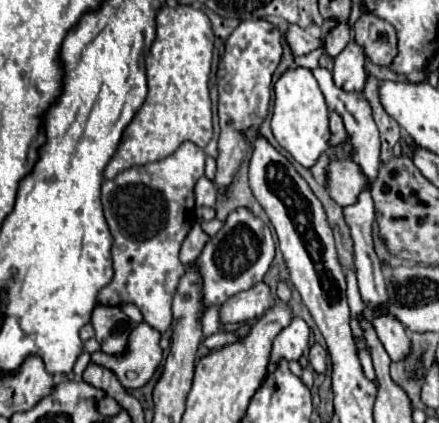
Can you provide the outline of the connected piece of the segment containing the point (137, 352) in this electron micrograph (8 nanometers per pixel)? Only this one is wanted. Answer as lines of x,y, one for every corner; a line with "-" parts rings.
140,323
128,341
128,347
120,355
106,355
102,351
92,353
92,361
114,371
124,389
144,387
162,363
160,333
150,325

